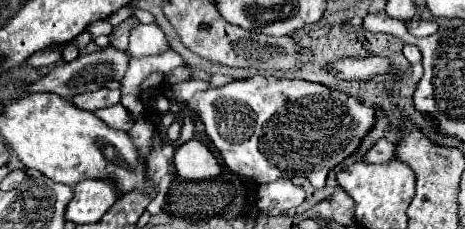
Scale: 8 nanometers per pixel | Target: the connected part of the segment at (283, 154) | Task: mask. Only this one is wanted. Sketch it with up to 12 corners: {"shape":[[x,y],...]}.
{"shape":[[238,79],[194,111],[234,173],[324,187],[372,107],[322,83]]}

